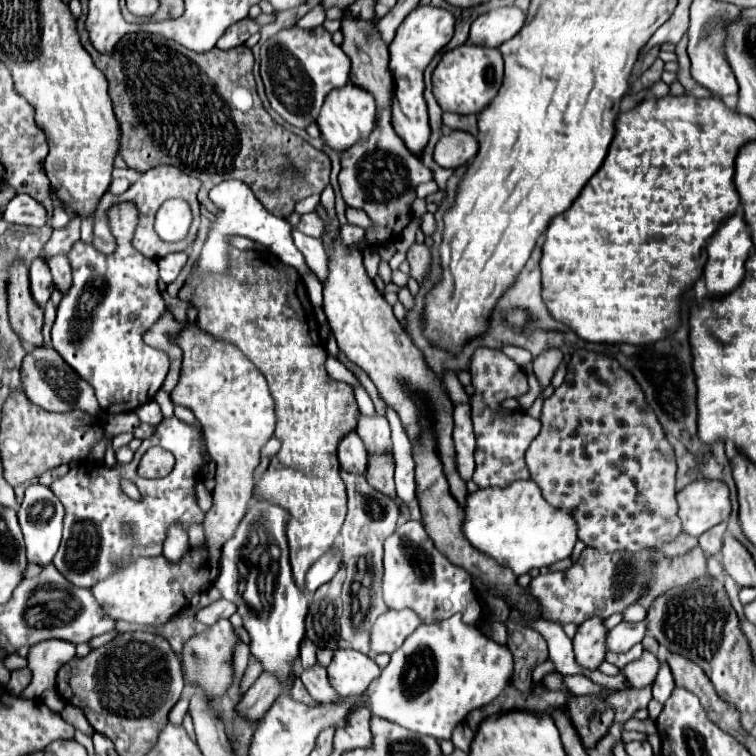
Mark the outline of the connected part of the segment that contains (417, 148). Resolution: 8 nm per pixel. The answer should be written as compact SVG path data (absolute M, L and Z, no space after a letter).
M417 6L399 26L395 40L389 44L391 54L391 72L395 80L395 92L393 92L393 128L397 136L405 142L407 148L411 148L413 154L421 154L423 148L429 142L429 116L427 116L427 104L423 98L423 72L427 64L433 60L433 56L453 38L453 24L455 18L451 12L435 6Z

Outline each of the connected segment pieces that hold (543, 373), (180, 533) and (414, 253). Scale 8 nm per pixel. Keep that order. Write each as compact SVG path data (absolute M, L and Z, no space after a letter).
M549 348L549 350L541 352L537 358L533 358L533 372L539 378L541 388L545 388L547 384L551 384L553 372L561 364L561 360L563 360L563 354L557 348Z
M179 524L171 526L171 530L167 532L167 542L163 542L163 556L175 562L175 560L179 560L187 550L189 550L189 540L187 540L185 528L179 526Z
M413 244L407 252L407 260L411 264L411 276L423 284L423 280L427 278L429 274L429 268L431 268L431 252L425 244Z

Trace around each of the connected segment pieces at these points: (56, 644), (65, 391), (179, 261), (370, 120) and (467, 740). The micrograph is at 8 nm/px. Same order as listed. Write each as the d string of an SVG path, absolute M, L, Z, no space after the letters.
M47 640L29 648L27 666L33 672L33 680L23 690L23 698L39 698L45 690L55 688L57 672L63 664L75 658L75 644L65 640Z
M37 346L23 358L21 382L23 382L27 398L33 404L41 406L43 410L69 412L69 410L81 408L93 416L97 416L101 410L91 386L87 386L87 382L83 378L79 378L79 374L75 374L75 370L71 370L67 366L67 362L63 362L63 358L59 358L59 354L55 354L55 348L51 348L51 346Z
M185 252L167 254L165 258L159 258L157 262L159 262L159 276L161 276L161 280L163 280L165 284L171 284L171 282L179 276L181 268L185 266L187 254L185 254Z
M347 82L347 86L341 86L339 90L331 90L331 94L327 94L321 114L317 118L317 124L319 124L321 134L323 134L325 142L329 144L329 148L343 152L373 130L375 116L377 116L375 98L371 98L371 94L367 94L367 90L359 90L359 86L351 86L351 82Z
M463 724L457 726L457 728L455 728L455 734L451 736L455 748L459 748L459 750L463 750L463 752L469 750L469 746L471 746L471 738L473 738L473 730L471 730L469 726L463 726Z

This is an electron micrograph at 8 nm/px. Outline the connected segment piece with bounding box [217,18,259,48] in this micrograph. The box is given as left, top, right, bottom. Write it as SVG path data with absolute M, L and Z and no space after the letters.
M245 18L241 22L235 22L233 26L227 28L227 32L219 38L217 42L217 48L233 48L233 46L239 46L239 44L245 44L245 40L249 36L253 36L255 32L259 32L259 24L251 18Z

